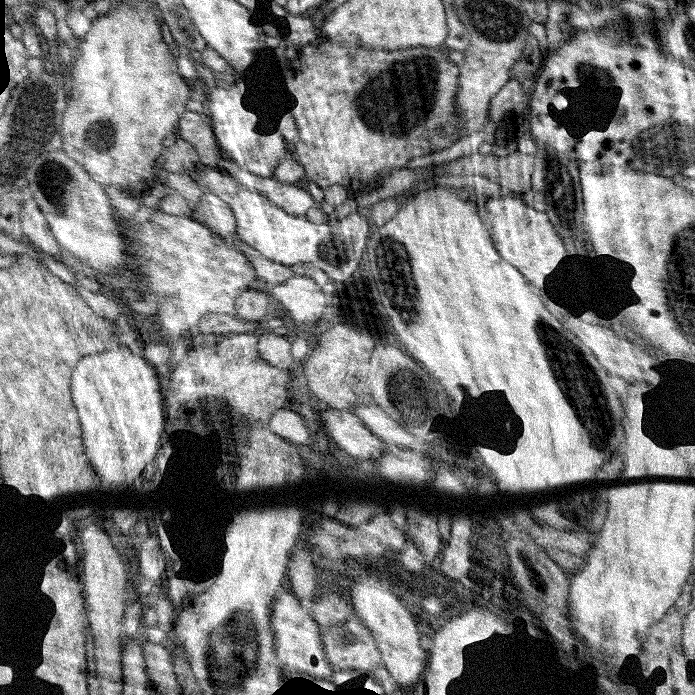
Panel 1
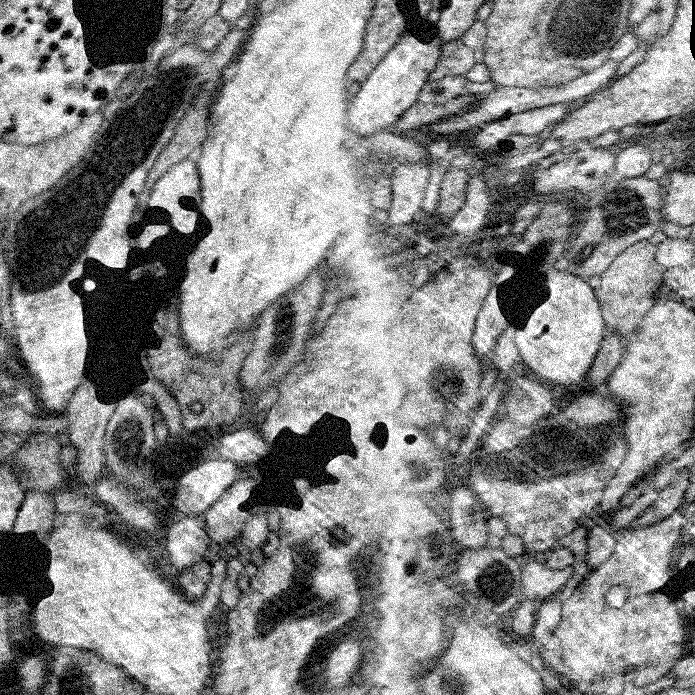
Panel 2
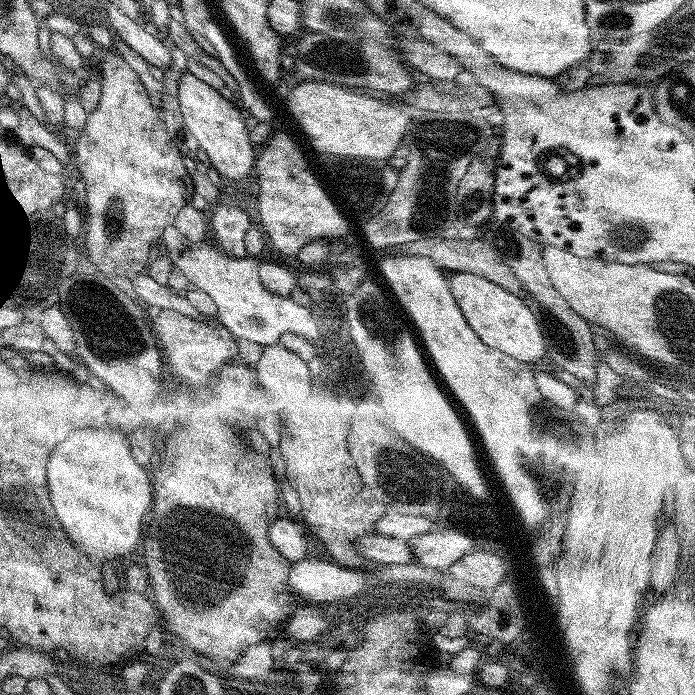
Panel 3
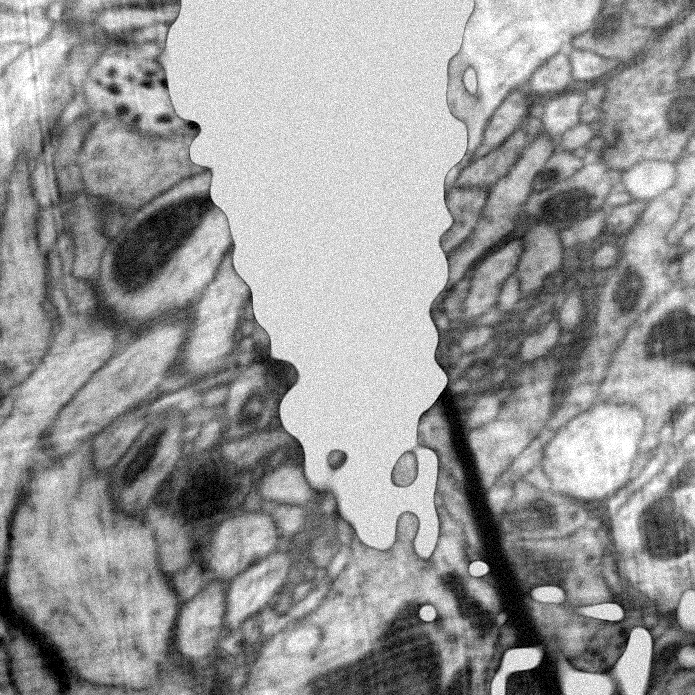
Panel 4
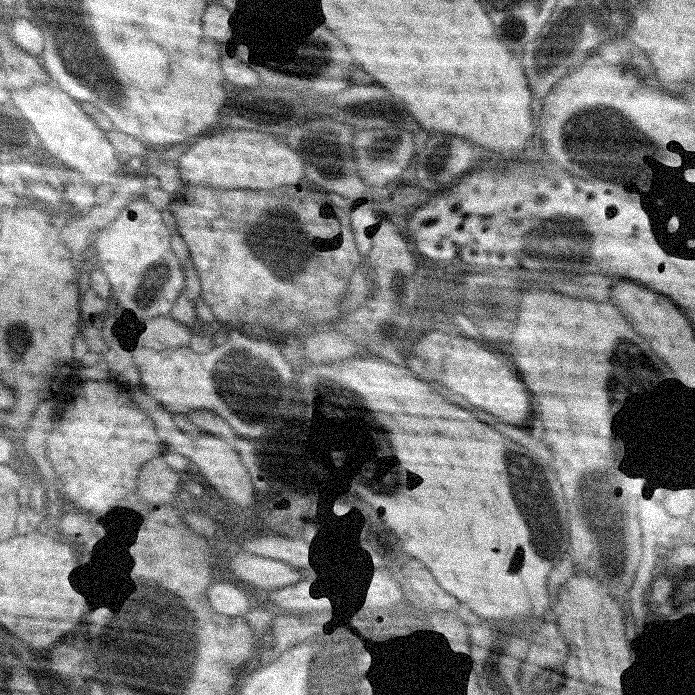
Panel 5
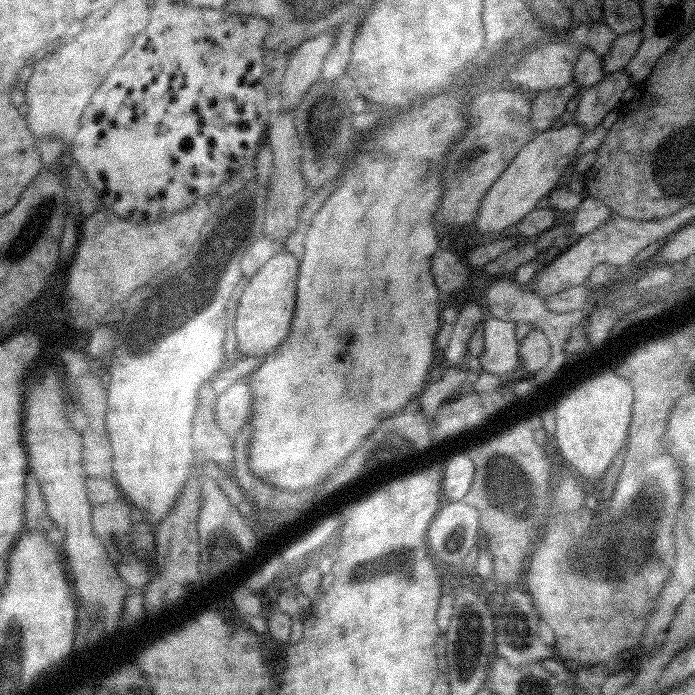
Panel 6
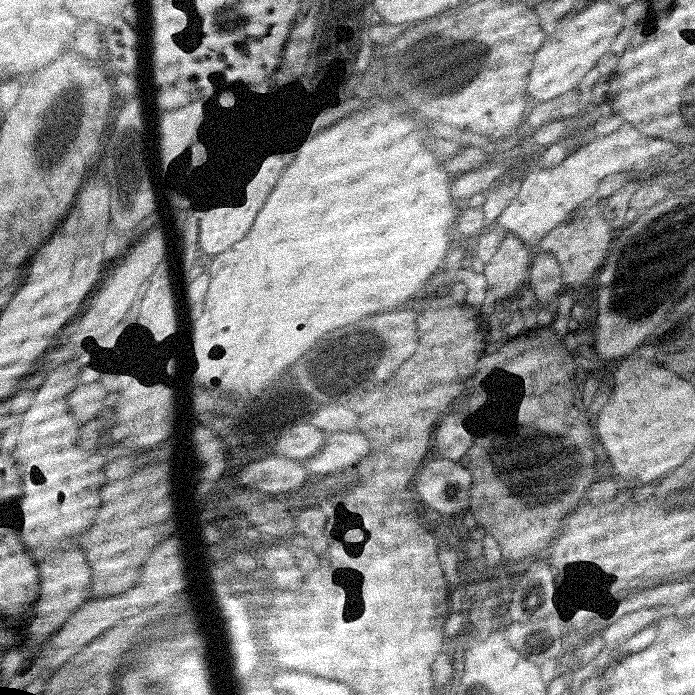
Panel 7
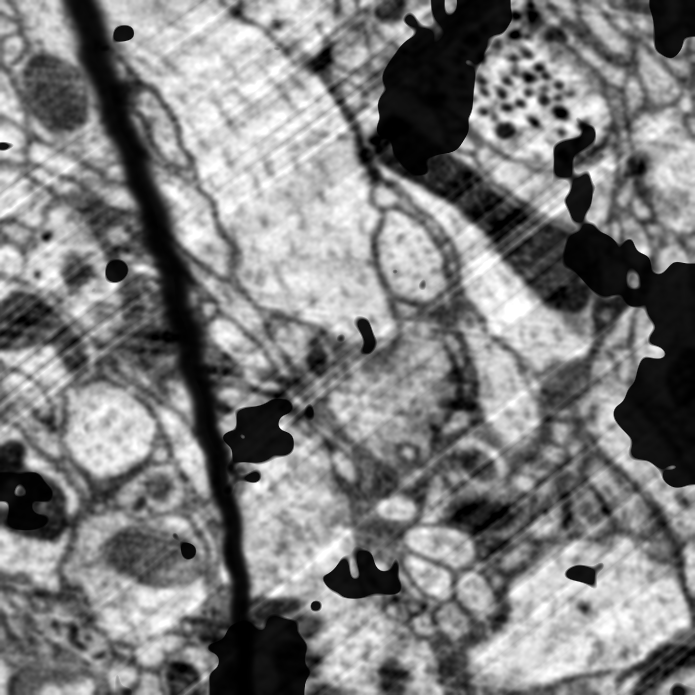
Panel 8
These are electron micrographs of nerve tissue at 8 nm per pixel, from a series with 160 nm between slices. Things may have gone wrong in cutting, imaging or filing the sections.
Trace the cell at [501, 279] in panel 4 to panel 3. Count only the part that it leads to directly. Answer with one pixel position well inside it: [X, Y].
[288, 379]

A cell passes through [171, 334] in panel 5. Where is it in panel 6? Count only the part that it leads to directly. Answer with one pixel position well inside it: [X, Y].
[471, 315]

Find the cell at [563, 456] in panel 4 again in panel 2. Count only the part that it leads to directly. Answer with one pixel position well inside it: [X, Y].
[561, 325]

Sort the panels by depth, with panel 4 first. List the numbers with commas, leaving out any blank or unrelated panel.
4, 8, 2, 6, 7, 3, 1, 5

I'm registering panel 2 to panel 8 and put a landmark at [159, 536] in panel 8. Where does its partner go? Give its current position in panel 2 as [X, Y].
[513, 436]

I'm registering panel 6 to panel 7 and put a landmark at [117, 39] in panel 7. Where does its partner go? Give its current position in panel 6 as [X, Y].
[68, 181]

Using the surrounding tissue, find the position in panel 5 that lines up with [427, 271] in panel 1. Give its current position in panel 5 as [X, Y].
[370, 409]

